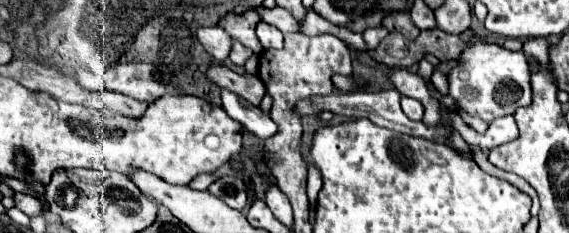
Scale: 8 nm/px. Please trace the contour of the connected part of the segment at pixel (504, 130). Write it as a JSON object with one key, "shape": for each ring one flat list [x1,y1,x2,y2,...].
{"shape":[[442,107,440,110,441,116,447,119,453,128,461,134,463,140,467,140,467,144,473,144,473,146,479,146,479,148,495,148,495,146,501,146,505,142,511,142,517,138,519,130,515,126,515,118,513,116,503,116,503,118,495,118,495,122,489,124,487,132,485,134,477,134,473,128,469,128,465,122,461,119,457,112,449,112,447,107]]}

